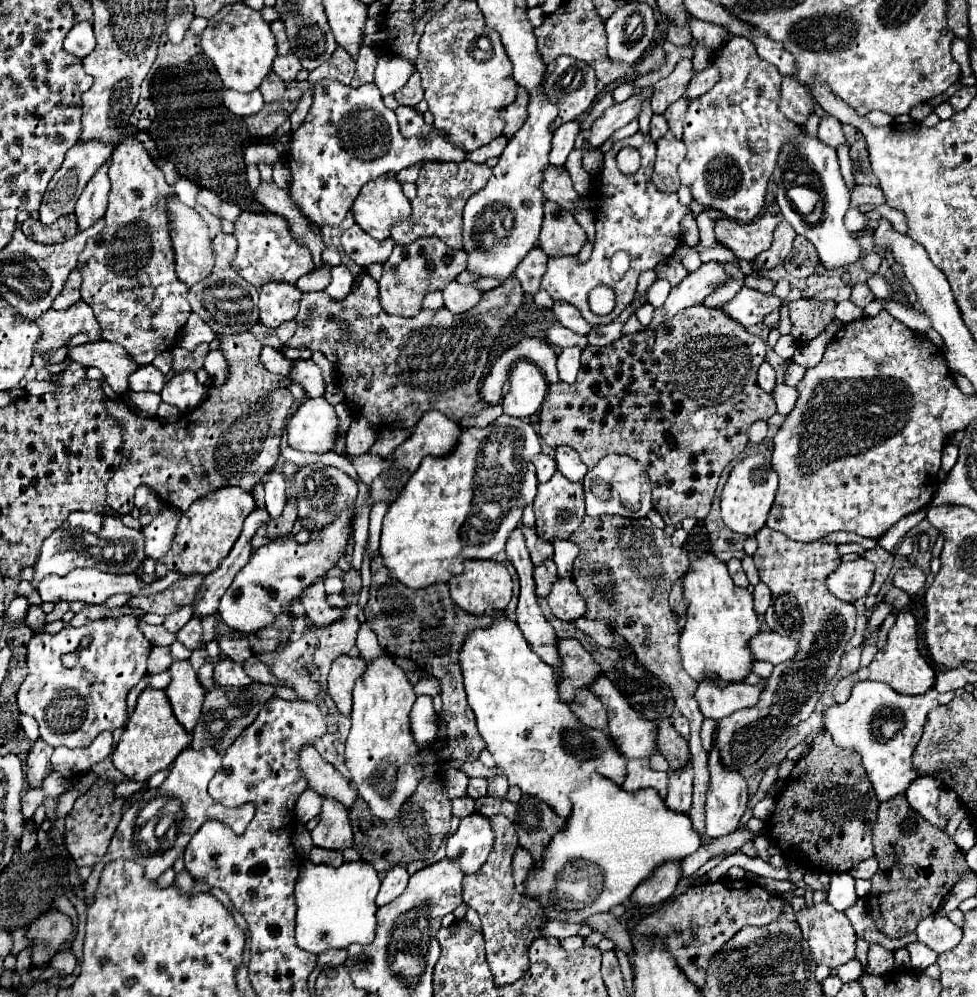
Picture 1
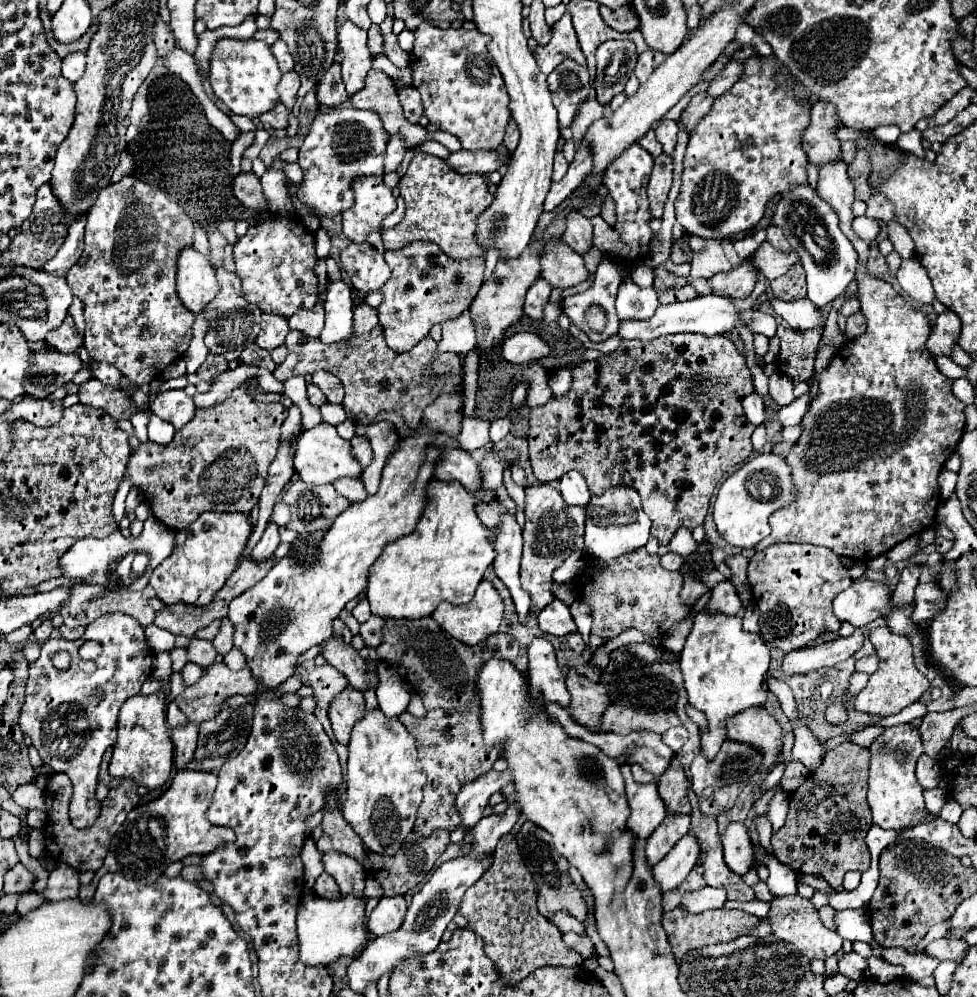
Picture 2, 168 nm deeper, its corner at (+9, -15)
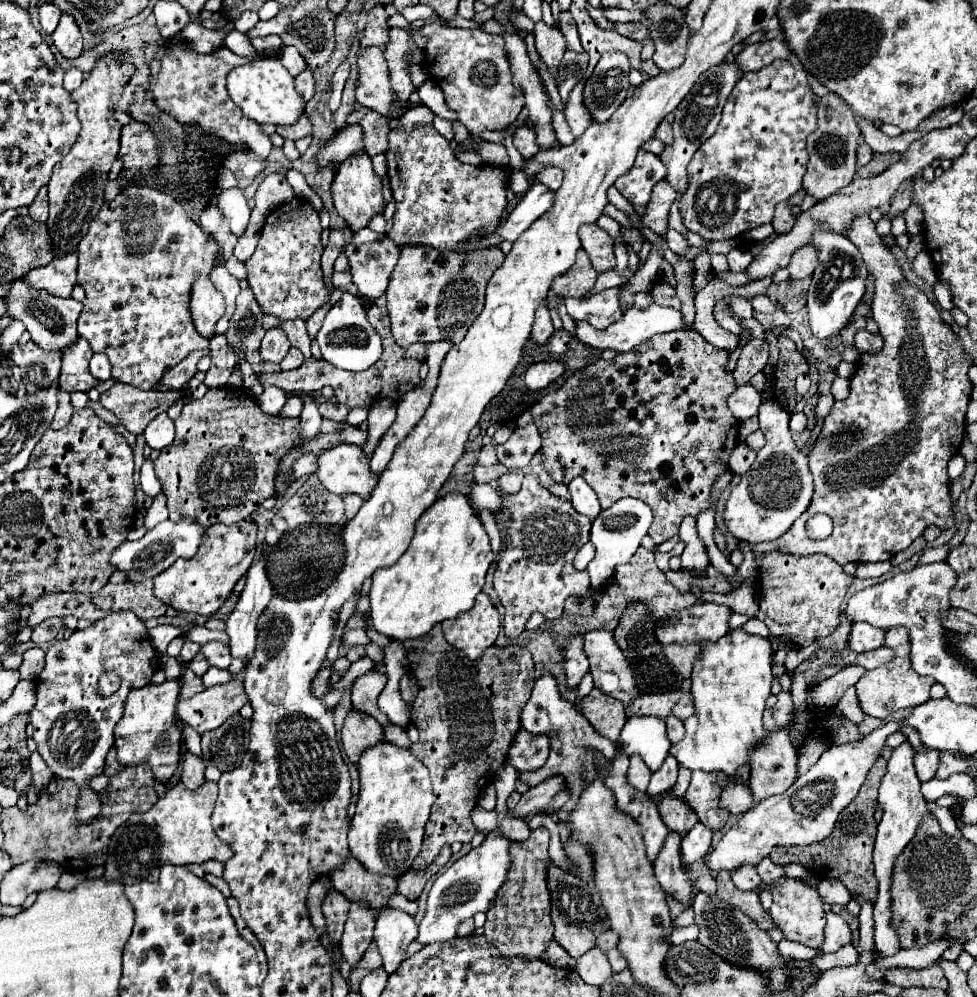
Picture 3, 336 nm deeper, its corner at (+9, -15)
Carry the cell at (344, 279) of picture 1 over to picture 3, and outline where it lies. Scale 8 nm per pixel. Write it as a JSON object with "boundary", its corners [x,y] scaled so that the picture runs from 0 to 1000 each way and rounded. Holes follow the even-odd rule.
{"boundary":[[[352,295],[350,301],[338,309],[323,337],[323,343],[334,363],[358,373],[371,373],[379,369],[383,363],[387,363],[391,357],[391,337],[379,327],[375,319],[375,311],[366,301],[366,297],[362,295]]]}

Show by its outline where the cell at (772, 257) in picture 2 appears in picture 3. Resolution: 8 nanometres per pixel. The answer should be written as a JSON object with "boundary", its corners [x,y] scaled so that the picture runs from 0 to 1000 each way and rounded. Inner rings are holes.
{"boundary":[[[825,247],[813,253],[811,263],[807,267],[811,279],[829,279],[837,267],[837,249],[835,247]]]}

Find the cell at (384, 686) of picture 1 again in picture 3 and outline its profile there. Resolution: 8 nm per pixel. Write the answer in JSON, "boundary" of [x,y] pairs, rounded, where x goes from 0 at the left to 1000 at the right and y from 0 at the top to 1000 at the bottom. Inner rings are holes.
{"boundary":[[[391,744],[391,746],[385,746],[383,750],[377,750],[366,764],[366,774],[368,774],[368,796],[366,796],[364,816],[360,820],[360,828],[356,835],[358,855],[377,875],[387,879],[407,881],[420,875],[424,861],[432,853],[434,828],[438,824],[440,810],[444,804],[438,774],[436,770],[432,770],[430,762],[424,762],[422,754],[418,754],[416,750],[403,748],[399,744]]]}

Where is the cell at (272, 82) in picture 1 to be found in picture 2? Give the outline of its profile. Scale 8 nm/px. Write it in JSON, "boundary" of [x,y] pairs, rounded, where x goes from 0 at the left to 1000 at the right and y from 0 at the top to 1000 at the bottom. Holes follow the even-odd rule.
{"boundary":[[[282,102],[278,110],[266,114],[264,118],[272,128],[293,128],[295,126],[295,110],[287,102]]]}

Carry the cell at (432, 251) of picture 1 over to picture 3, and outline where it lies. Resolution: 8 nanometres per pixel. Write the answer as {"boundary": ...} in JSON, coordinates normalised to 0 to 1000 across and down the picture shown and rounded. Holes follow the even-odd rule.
{"boundary":[[[414,247],[411,257],[401,273],[395,299],[401,321],[401,335],[409,347],[420,347],[426,343],[450,343],[459,341],[469,345],[483,323],[495,309],[495,291],[508,269],[516,263],[516,255],[512,249],[499,249],[497,253],[450,253],[440,247]]]}

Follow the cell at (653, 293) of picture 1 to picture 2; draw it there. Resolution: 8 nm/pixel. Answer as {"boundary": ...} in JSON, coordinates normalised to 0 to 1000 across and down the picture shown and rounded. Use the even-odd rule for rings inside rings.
{"boundary":[[[641,275],[641,281],[637,283],[637,289],[633,291],[631,299],[631,313],[635,321],[661,321],[669,317],[673,309],[673,295],[669,289],[653,289],[645,277]]]}

